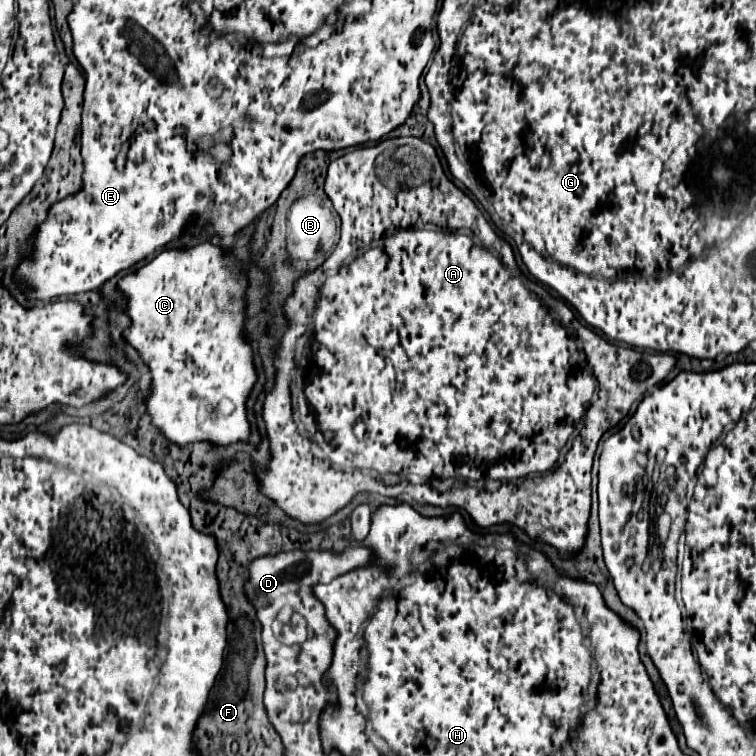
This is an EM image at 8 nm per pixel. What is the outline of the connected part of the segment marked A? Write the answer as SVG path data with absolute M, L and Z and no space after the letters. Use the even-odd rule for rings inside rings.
M412 136L390 138L390 140L384 140L376 146L356 148L356 150L332 160L328 164L328 172L326 172L326 180L324 180L324 192L328 194L328 198L334 204L334 210L342 218L340 242L334 248L332 256L326 260L326 264L322 264L314 272L306 272L302 278L298 278L294 282L292 294L282 304L282 312L286 316L288 328L282 332L278 340L278 350L276 350L276 358L274 358L275 386L266 394L264 406L262 406L262 418L264 418L266 436L270 442L270 462L262 468L256 468L256 472L254 472L258 486L260 486L260 494L270 498L292 520L298 520L302 524L320 524L320 522L328 520L332 514L336 514L340 508L344 508L358 492L364 492L364 490L366 492L378 492L378 486L382 486L382 490L380 490L382 496L396 498L400 494L408 494L418 504L432 504L432 506L440 506L440 508L458 506L458 508L466 510L476 520L476 526L480 526L480 528L488 528L488 526L504 524L504 522L516 524L534 542L550 544L552 548L556 548L560 558L566 560L566 558L576 556L582 550L586 534L588 534L588 518L590 518L591 511L592 460L594 460L598 440L602 438L602 434L606 430L614 428L630 412L630 406L636 400L640 400L650 386L660 384L672 372L678 358L672 354L652 354L646 350L634 350L634 348L624 348L624 346L616 346L616 344L606 342L594 330L576 322L574 312L564 304L564 300L550 296L548 290L526 280L524 274L520 272L518 264L514 262L512 246L492 230L492 226L482 216L482 212L476 208L472 198L468 194L464 194L460 188L456 188L452 180L448 180L448 176L442 170L442 164L440 164L440 158L438 158L434 146L420 140L420 138L412 138ZM416 218L422 218L424 224L432 224L440 230L414 228ZM398 220L408 220L410 224L406 228L398 228ZM302 336L306 336L306 338L310 336L306 346L304 346L304 352L302 352L306 364L300 370L304 372L302 374L304 376L304 394L306 394L306 400L310 402L310 412L314 414L318 430L324 436L330 436L330 446L346 450L358 462L356 468L370 468L370 470L376 470L376 474L368 474L368 478L364 478L362 470L341 471L338 469L338 465L341 464L338 455L334 459L335 464L314 459L310 453L311 441L298 434L297 425L290 418L290 414L292 414L290 394L292 382L289 371L296 368L296 340ZM580 422L584 422L584 428L574 438L572 448L566 454L566 464L562 464L552 474L522 480L528 474L548 472L558 462L560 450L566 446L568 438L576 430L576 424L580 424ZM430 482L450 482L450 488L440 492L440 490L432 488ZM544 482L548 484L548 492L540 494L546 488Z

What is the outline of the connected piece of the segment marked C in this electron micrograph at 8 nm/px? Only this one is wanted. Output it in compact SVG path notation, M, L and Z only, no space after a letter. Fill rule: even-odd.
M210 242L198 244L194 248L188 250L166 250L162 254L156 256L154 262L148 262L146 266L142 266L138 272L128 274L120 280L120 288L128 294L130 298L130 306L128 306L128 316L132 320L130 328L124 332L124 338L138 350L138 354L142 356L142 360L150 366L152 372L152 396L148 398L148 414L152 416L152 424L174 444L192 444L192 442L202 442L208 440L212 444L232 444L238 440L248 440L250 436L250 424L246 418L246 398L256 382L256 372L254 372L254 364L252 364L252 348L246 344L244 336L242 336L242 324L244 324L244 298L246 289L248 288L247 278L240 276L240 268L232 266L232 256L224 256L224 252L218 246L212 246Z

